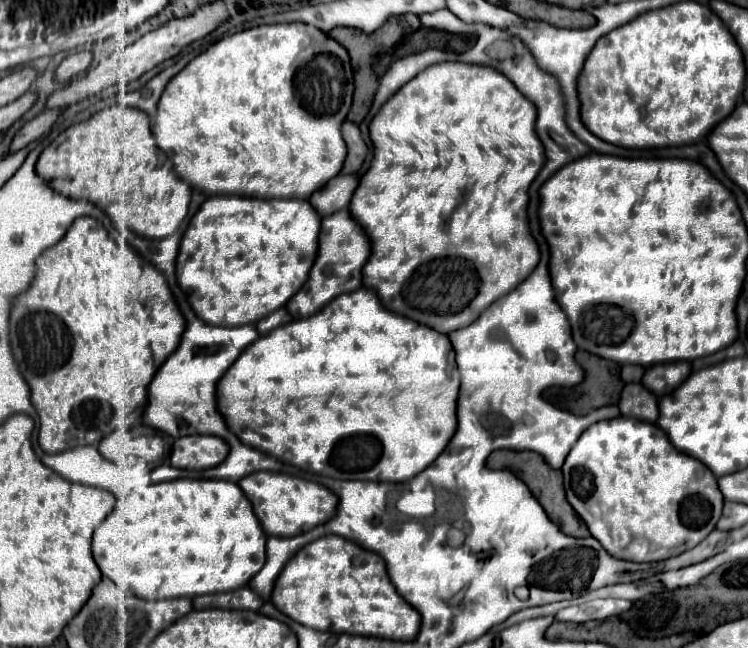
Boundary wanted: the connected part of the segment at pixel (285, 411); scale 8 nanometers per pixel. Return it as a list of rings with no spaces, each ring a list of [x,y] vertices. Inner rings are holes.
[[[360,287],[352,293],[344,293],[330,301],[322,311],[318,311],[312,317],[292,321],[288,325],[282,325],[268,335],[258,337],[252,345],[244,349],[244,353],[238,357],[238,361],[224,373],[224,377],[218,383],[218,409],[224,415],[228,427],[236,437],[254,447],[262,453],[270,453],[282,463],[296,465],[304,471],[334,477],[334,479],[364,479],[364,481],[388,481],[388,483],[402,483],[426,469],[426,465],[432,465],[432,461],[438,459],[442,449],[450,443],[450,439],[456,433],[456,407],[458,407],[458,391],[460,389],[460,375],[456,367],[456,351],[444,333],[436,333],[436,329],[428,329],[426,325],[420,325],[416,321],[408,321],[406,317],[388,311],[374,289]]]

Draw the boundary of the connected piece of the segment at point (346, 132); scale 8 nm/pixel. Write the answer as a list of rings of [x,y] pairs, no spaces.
[[[346,121],[342,125],[342,135],[344,135],[344,141],[346,141],[346,147],[348,147],[348,157],[344,161],[344,169],[342,173],[356,173],[366,157],[366,143],[364,143],[364,137],[362,137],[362,131],[356,123],[352,121]]]

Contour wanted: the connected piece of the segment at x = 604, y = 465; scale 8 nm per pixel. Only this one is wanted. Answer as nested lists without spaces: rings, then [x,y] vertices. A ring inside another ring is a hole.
[[[632,417],[606,419],[586,429],[568,453],[562,473],[566,497],[576,513],[586,521],[592,537],[598,539],[612,557],[636,563],[662,561],[694,549],[716,529],[724,507],[718,479],[702,461],[680,453],[658,425],[636,421]]]

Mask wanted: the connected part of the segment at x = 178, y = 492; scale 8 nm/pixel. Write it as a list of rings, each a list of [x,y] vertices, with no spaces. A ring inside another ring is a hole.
[[[176,479],[176,481],[164,481],[164,483],[144,487],[142,491],[134,491],[128,499],[118,501],[114,511],[94,531],[92,555],[94,555],[94,561],[98,563],[102,575],[110,577],[112,581],[128,581],[134,595],[138,595],[142,599],[198,597],[198,595],[208,595],[208,593],[234,591],[234,589],[248,585],[252,575],[256,575],[266,563],[266,537],[264,537],[264,531],[260,529],[260,521],[256,521],[256,515],[252,513],[252,505],[248,505],[248,497],[244,497],[244,491],[238,487],[238,483],[224,481],[224,479]]]

